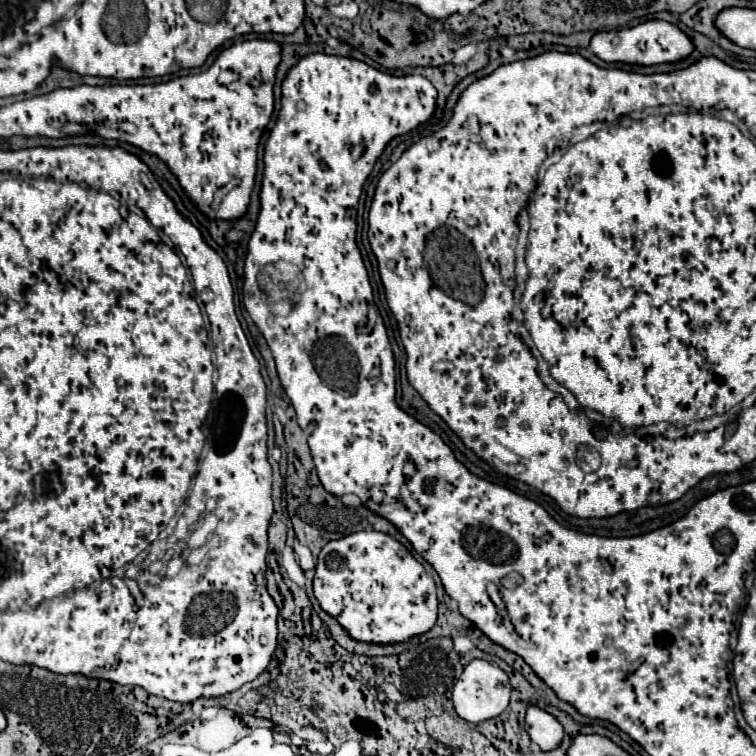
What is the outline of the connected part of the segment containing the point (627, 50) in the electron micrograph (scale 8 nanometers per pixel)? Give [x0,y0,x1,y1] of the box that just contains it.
[590,19,694,65]

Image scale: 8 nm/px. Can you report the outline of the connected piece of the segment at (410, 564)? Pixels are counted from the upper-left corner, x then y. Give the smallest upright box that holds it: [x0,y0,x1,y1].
[314,531,438,643]

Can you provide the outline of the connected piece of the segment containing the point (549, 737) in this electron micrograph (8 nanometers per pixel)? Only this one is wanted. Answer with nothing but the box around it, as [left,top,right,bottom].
[526,705,564,751]

